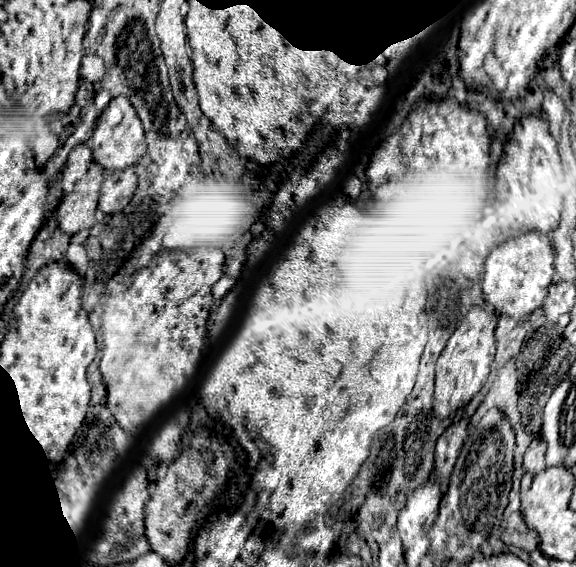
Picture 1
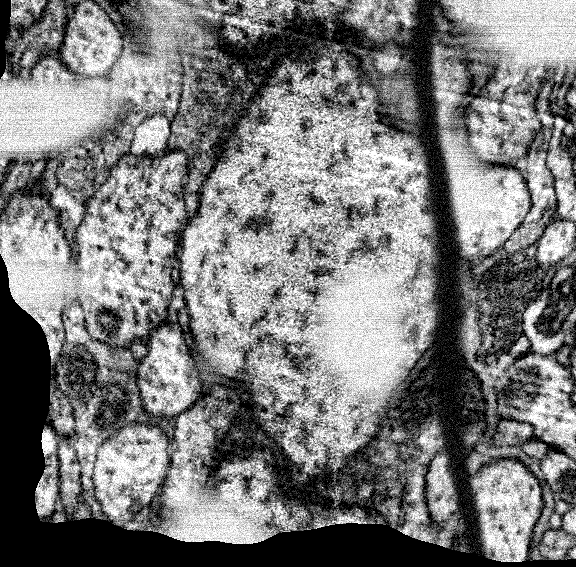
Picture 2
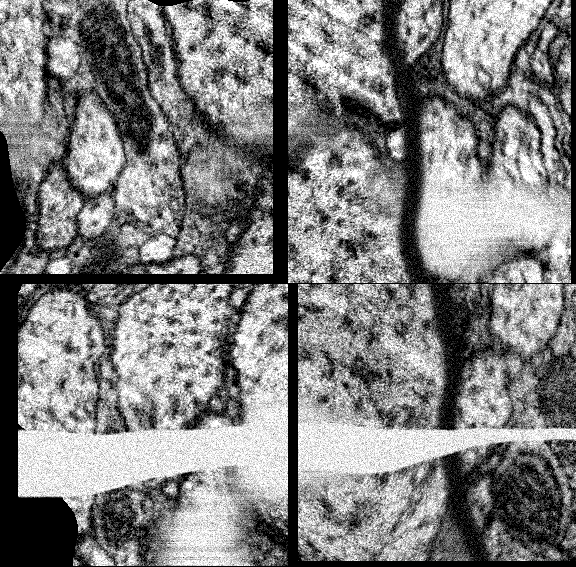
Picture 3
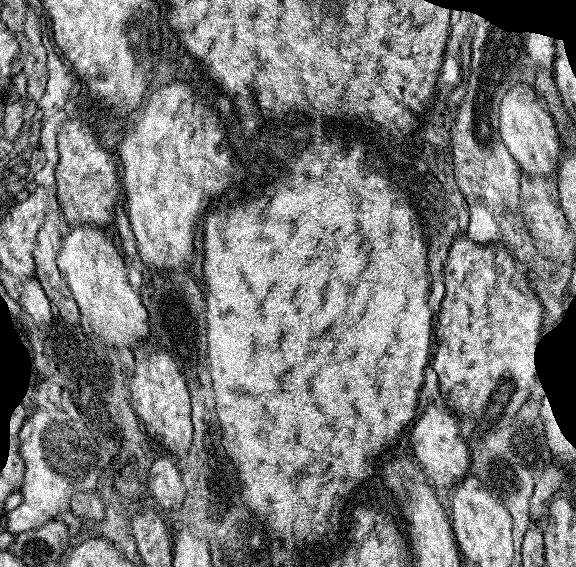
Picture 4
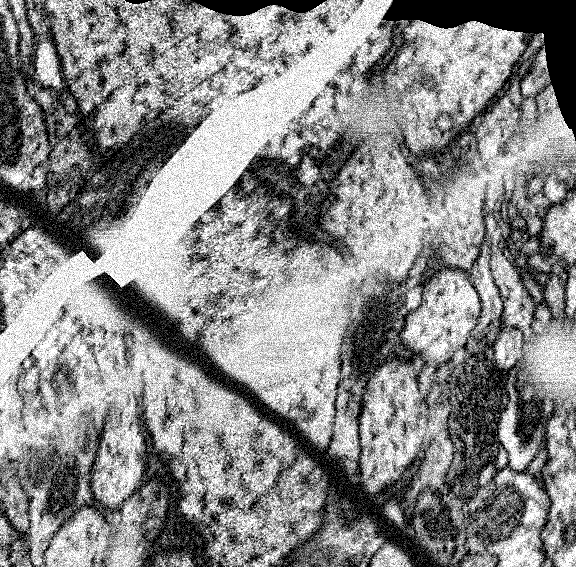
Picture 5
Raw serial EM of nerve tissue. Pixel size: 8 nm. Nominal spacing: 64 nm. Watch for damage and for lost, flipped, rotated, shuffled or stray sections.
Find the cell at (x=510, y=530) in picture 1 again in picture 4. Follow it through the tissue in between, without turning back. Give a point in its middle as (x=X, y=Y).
(x=91, y=507)

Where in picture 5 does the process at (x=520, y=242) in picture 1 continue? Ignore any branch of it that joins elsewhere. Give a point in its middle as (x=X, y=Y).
(x=450, y=302)

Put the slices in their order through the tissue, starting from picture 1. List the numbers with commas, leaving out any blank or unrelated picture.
1, 3, 2, 5, 4

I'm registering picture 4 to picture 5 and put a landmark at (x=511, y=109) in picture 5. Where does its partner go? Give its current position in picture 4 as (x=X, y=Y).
(x=44, y=62)

